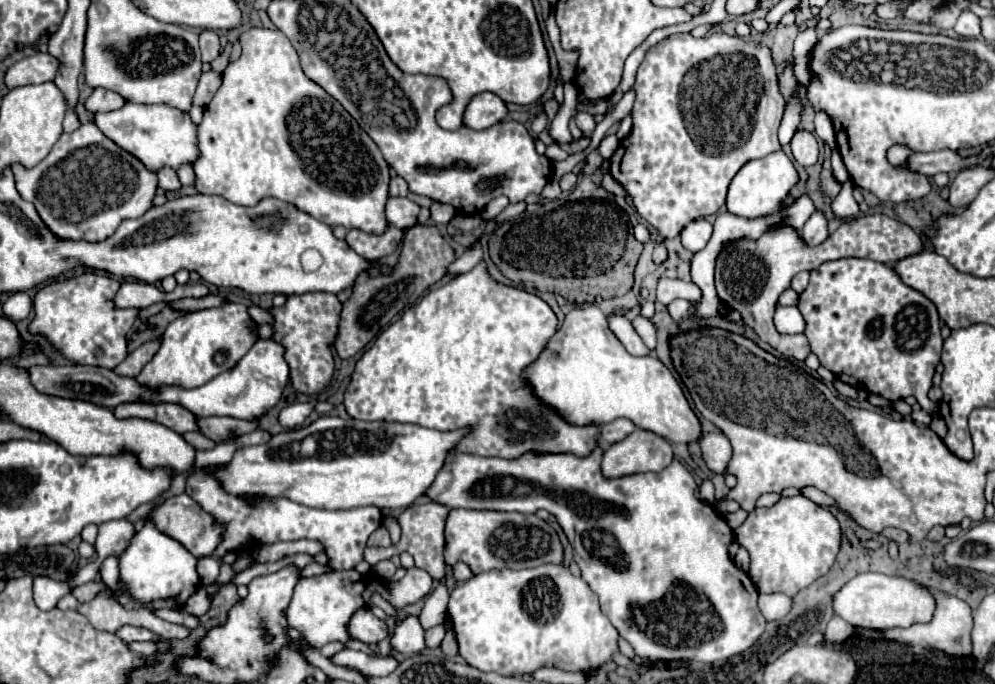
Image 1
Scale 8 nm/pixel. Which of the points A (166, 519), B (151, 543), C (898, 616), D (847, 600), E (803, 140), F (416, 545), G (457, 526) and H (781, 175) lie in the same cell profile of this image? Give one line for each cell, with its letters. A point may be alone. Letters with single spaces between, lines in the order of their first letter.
A
B
C D
E
F
G
H

